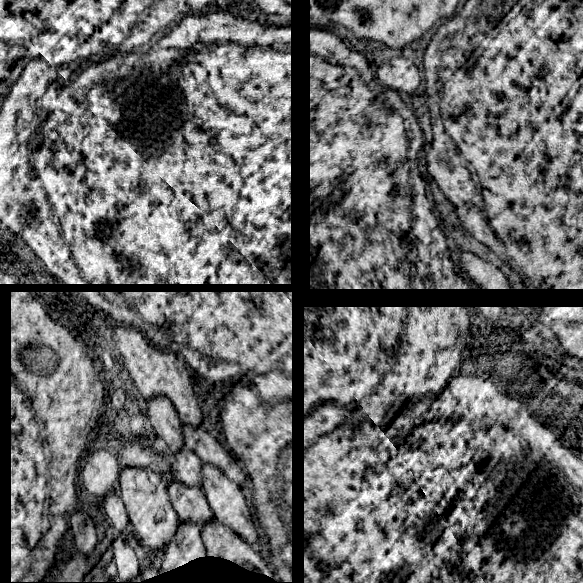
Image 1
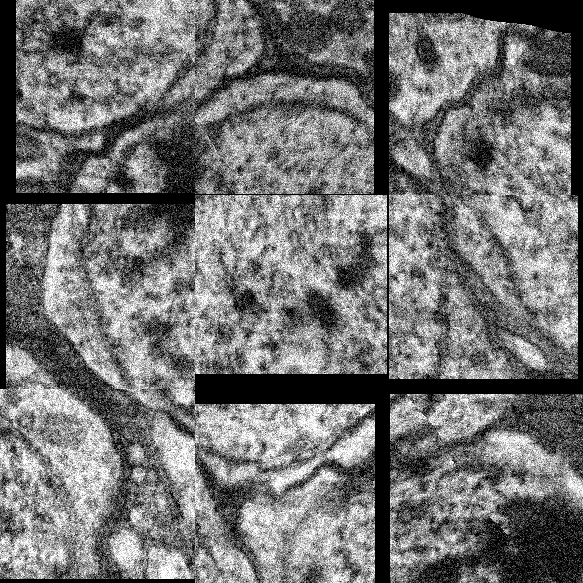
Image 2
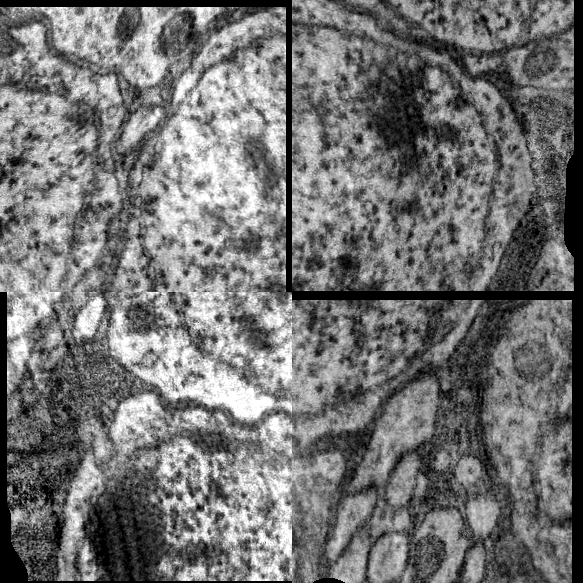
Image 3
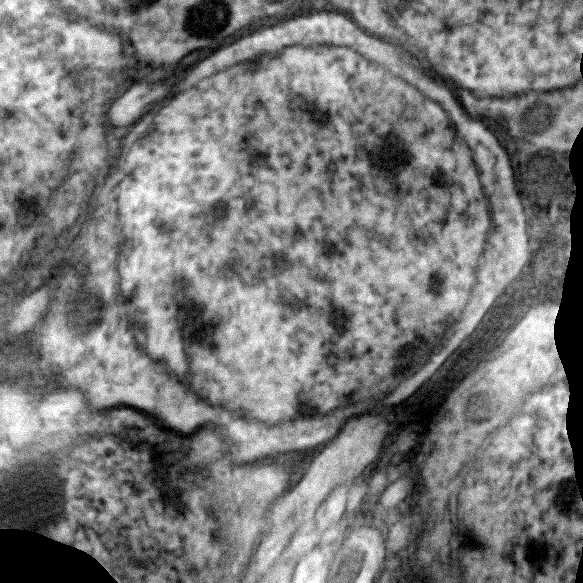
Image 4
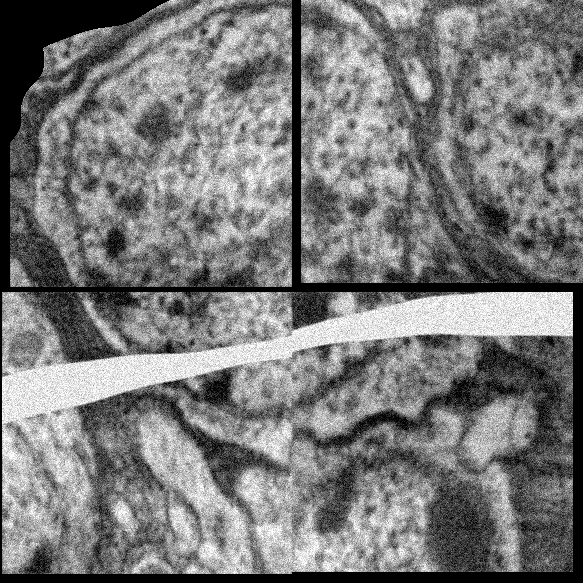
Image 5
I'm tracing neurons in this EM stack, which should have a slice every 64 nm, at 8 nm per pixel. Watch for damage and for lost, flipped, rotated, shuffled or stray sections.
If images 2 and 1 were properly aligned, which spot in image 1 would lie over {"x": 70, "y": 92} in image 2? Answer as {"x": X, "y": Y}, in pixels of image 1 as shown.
{"x": 42, "y": 26}

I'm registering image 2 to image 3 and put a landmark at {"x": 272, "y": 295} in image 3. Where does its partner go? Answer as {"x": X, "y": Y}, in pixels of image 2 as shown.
{"x": 335, "y": 319}

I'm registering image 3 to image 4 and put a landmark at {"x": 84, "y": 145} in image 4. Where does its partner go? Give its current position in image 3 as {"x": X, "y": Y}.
{"x": 94, "y": 183}

